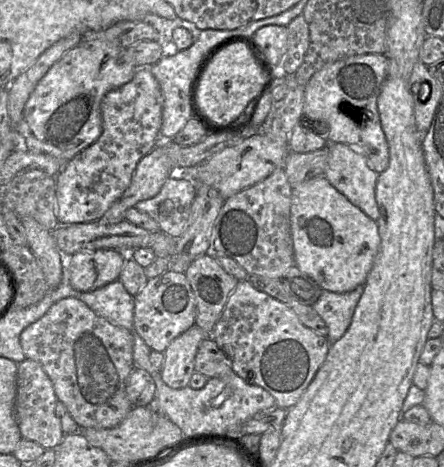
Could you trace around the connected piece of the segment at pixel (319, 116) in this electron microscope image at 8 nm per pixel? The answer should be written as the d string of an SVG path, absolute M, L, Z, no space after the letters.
M363 54L326 65L305 86L303 106L303 119L314 122L316 133L325 136L328 143L346 143L356 148L378 174L386 170L390 160L377 107L378 96L388 74L388 62L384 54Z

